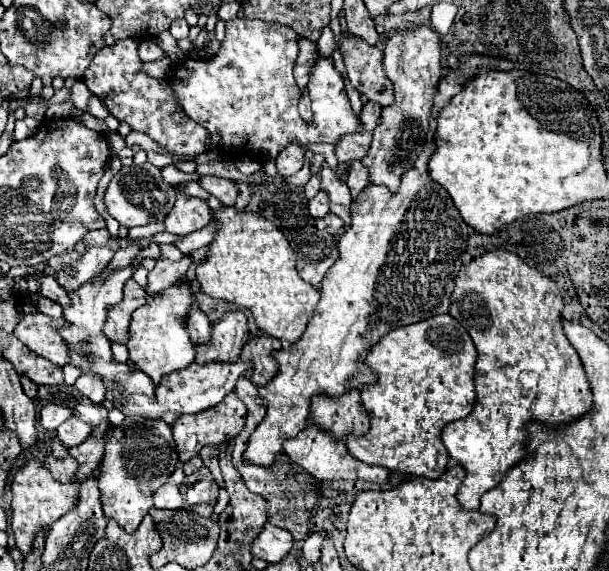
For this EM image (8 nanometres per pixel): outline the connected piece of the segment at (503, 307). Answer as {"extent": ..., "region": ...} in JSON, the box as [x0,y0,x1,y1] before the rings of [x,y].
{"extent":[441,251,591,509],"region":[[[485,251],[479,257],[473,257],[469,265],[463,265],[455,279],[449,315],[453,315],[467,329],[477,349],[477,401],[473,405],[473,411],[461,421],[447,423],[441,431],[441,439],[449,455],[467,471],[457,493],[457,499],[463,509],[479,509],[479,497],[485,491],[497,487],[505,471],[525,457],[523,447],[527,441],[527,433],[521,429],[525,421],[539,419],[549,427],[555,427],[565,425],[581,417],[581,413],[587,413],[587,409],[591,409],[589,381],[585,377],[585,369],[575,347],[563,333],[561,309],[563,303],[557,283],[539,269],[529,267],[513,251]]]}

